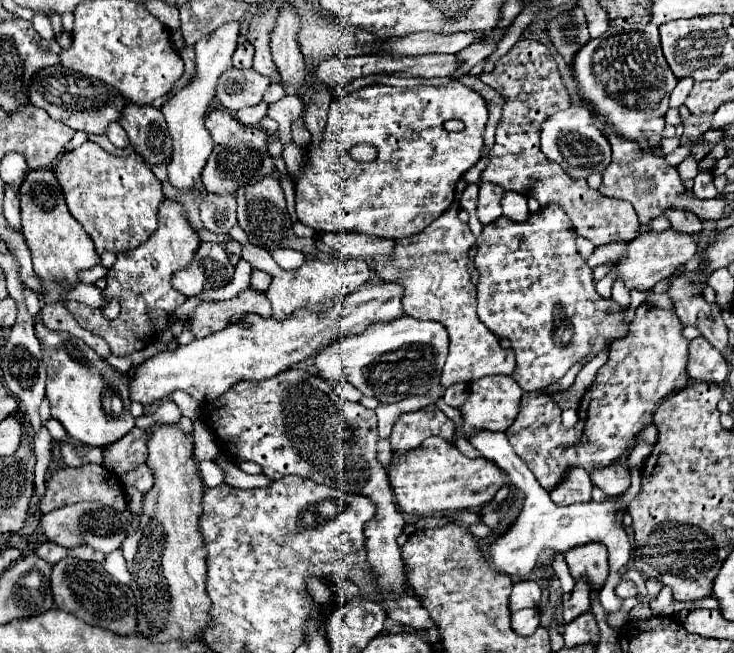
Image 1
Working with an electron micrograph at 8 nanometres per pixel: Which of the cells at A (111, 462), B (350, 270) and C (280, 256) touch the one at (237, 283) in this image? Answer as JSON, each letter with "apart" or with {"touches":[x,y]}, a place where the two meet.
{"A":"apart","B":{"touches":[248,262]},"C":"apart"}

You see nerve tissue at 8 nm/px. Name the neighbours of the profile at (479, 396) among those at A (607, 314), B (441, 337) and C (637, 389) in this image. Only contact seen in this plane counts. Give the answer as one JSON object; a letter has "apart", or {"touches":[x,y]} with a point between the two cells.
{"A":{"touches":[517,383]},"B":"apart","C":{"touches":[517,413]}}

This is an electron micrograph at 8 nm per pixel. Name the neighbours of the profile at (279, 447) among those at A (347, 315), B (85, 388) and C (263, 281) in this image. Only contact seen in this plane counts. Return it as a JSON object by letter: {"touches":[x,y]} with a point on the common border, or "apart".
{"A":{"touches":[246,380]},"B":"apart","C":"apart"}

